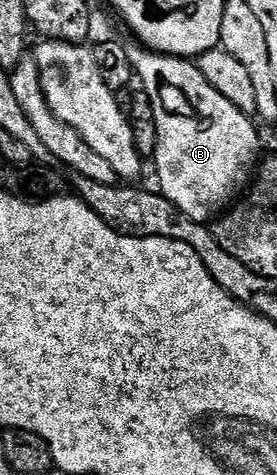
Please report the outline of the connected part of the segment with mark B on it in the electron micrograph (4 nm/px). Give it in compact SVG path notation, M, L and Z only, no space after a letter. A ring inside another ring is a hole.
M141 45L127 46L126 52L134 66L134 74L141 90L146 91L152 101L152 113L156 113L158 144L152 162L158 166L159 185L157 186L160 188L161 195L168 201L172 201L172 205L176 205L180 213L196 220L197 223L213 220L235 198L233 195L237 193L238 187L247 186L252 168L259 162L258 131L254 128L255 120L240 109L236 109L236 105L228 101L228 97L216 93L216 89L208 85L204 73L200 73L198 66L191 60L176 59L172 55L160 55L156 51L147 51Z

